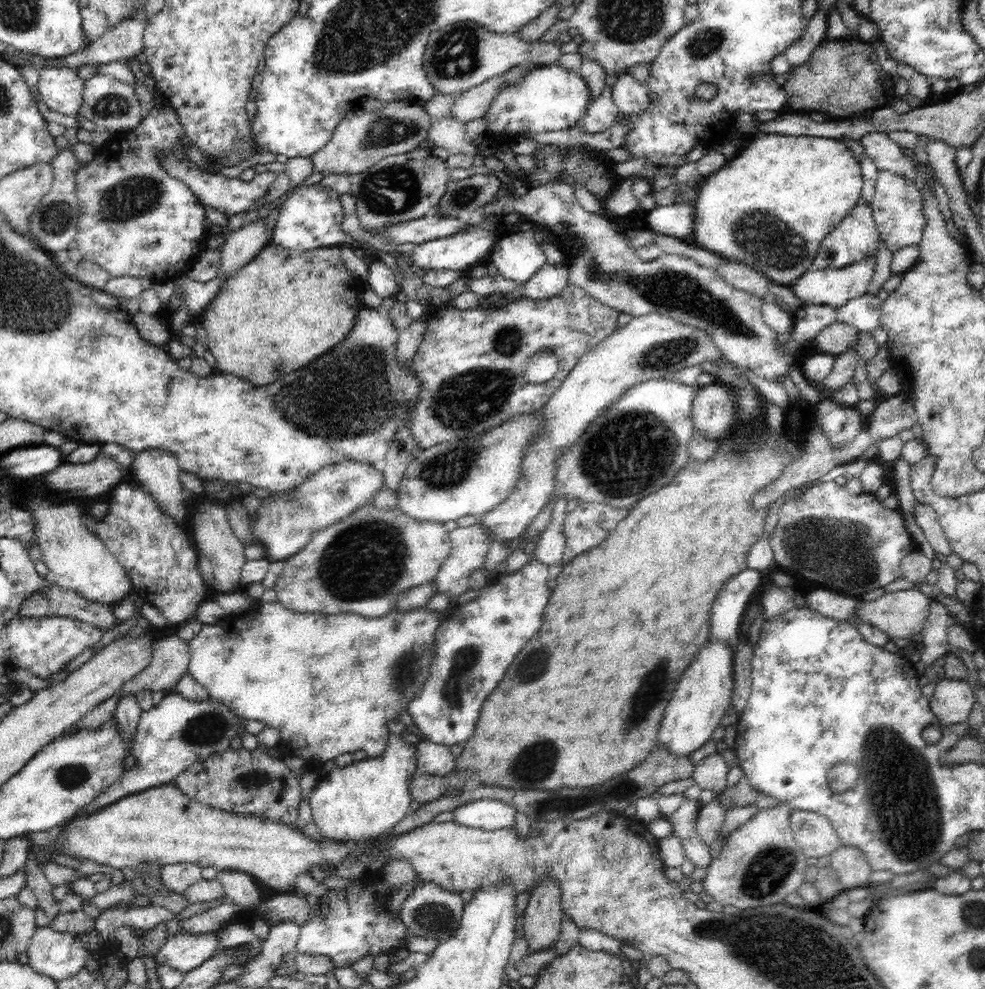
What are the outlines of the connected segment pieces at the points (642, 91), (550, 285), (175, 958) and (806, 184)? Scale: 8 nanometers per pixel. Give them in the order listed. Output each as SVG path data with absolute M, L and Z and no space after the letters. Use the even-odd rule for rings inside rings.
M626 72L618 75L618 80L612 86L612 98L619 112L630 116L630 114L642 114L648 108L650 93L644 83L639 83Z
M543 264L525 282L525 287L513 298L544 300L556 296L565 286L569 285L569 269L559 264Z
M216 931L182 933L170 936L154 956L156 964L166 964L183 973L194 970L218 950Z
M761 133L754 135L748 146L746 145L739 150L720 170L704 178L704 182L699 188L698 196L694 200L694 234L692 234L691 244L710 250L720 257L742 261L764 274L772 282L788 286L789 283L794 283L797 278L800 278L810 268L822 240L824 240L824 237L830 230L854 210L854 206L860 200L862 181L859 161L856 160L853 152L838 139Z

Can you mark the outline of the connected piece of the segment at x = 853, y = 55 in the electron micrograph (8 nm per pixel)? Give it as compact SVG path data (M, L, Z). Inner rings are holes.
M837 39L835 42L824 42L812 51L806 63L791 67L789 76L782 88L787 94L787 104L784 106L785 112L824 112L831 120L846 120L853 118L866 110L875 110L888 107L895 99L894 77L882 70L876 53L872 50L872 42L865 42L862 39Z

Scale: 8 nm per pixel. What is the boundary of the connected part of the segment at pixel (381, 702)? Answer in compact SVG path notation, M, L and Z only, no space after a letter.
M259 601L246 614L246 624L238 622L230 624L228 628L224 626L214 626L203 624L200 632L188 641L190 645L190 660L187 668L188 673L196 682L200 683L212 699L216 699L226 705L232 712L244 720L261 720L266 727L277 728L280 731L281 742L290 750L290 754L298 756L307 762L308 767L322 769L324 762L332 760L340 754L346 752L354 753L357 750L364 750L366 758L374 758L386 750L389 741L387 722L396 719L408 721L406 706L412 698L416 698L422 692L422 686L430 680L430 666L434 662L434 644L436 644L436 634L438 627L443 623L443 612L430 611L428 608L420 607L410 612L401 612L395 607L384 616L378 618L366 618L354 613L298 613L290 611L280 604L279 601L270 603Z

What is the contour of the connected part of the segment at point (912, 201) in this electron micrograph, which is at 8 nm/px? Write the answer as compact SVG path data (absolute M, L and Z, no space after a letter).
M878 170L875 184L875 195L870 204L873 217L884 245L895 253L907 246L917 246L926 226L926 217L922 212L923 202L915 180L901 174L892 174Z

